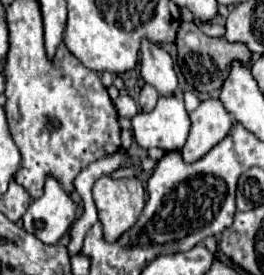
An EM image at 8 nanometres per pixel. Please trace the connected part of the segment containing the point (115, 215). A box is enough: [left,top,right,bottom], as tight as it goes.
[92,176,146,242]

